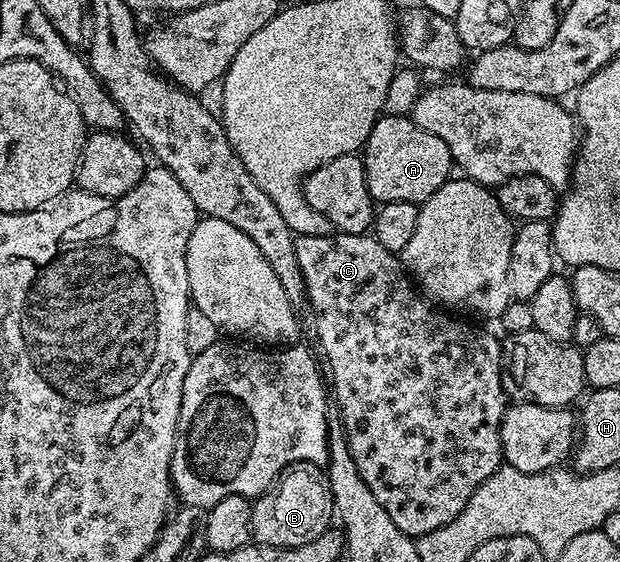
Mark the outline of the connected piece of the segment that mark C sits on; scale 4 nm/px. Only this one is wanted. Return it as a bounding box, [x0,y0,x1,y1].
[296,232,506,538]

